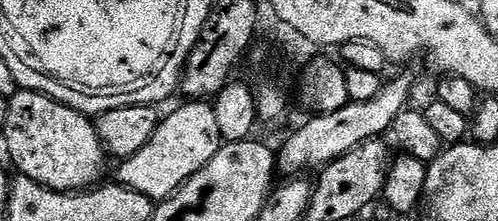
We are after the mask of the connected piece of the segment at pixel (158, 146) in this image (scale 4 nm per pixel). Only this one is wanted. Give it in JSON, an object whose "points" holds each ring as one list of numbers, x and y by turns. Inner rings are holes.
{"points":[[189,100,188,105,180,105,172,114,165,116,154,131,150,143,142,147,134,155,123,158,119,162,115,180,127,189,146,195,154,203,165,201,178,192,189,179,214,155,218,155,222,138,218,131,218,119,214,115,212,105,208,101]]}

